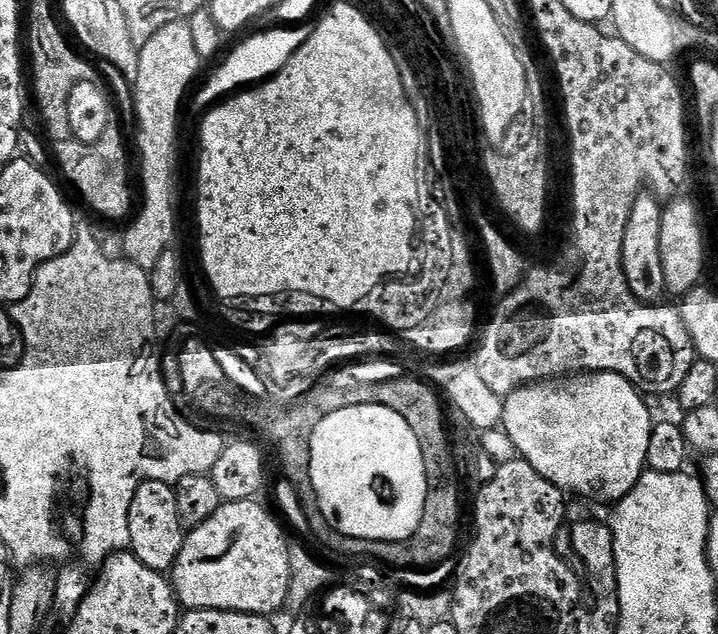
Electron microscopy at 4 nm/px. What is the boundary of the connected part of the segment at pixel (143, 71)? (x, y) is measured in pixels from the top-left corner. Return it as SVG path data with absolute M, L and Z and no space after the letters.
M179 20L158 30L150 42L139 45L138 74L134 81L136 87L136 120L140 123L140 160L144 163L144 209L140 217L128 228L124 236L123 255L132 264L150 270L162 258L165 249L176 232L176 208L172 205L172 175L176 172L176 123L180 120L180 103L196 76L196 71L202 67L200 55L194 50L194 38L190 35L190 26Z

